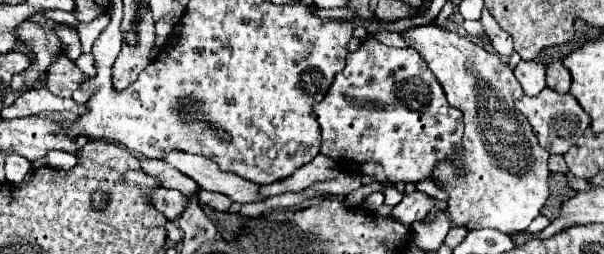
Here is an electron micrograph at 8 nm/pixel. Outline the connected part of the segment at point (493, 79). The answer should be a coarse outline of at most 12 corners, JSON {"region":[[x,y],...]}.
{"region":[[435,24],[403,38],[463,112],[451,222],[525,230],[549,154],[497,54]]}

